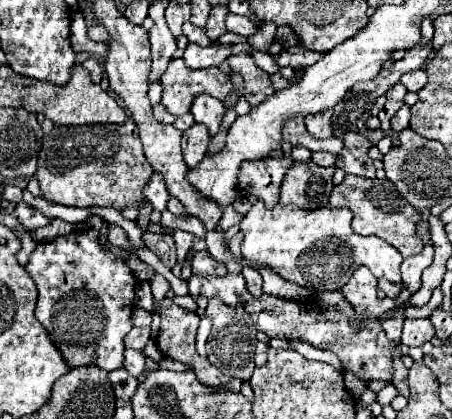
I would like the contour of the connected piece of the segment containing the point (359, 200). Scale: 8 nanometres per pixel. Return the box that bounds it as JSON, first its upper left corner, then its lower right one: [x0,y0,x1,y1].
[329,176,423,258]

